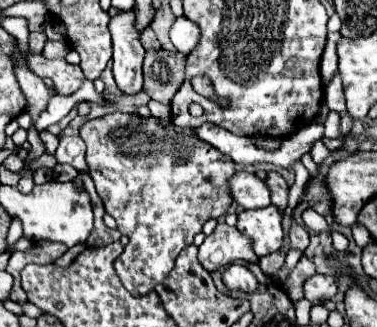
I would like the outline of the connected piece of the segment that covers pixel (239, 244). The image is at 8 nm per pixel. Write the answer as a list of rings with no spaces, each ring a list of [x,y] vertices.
[[[222,222],[210,236],[206,236],[204,244],[200,246],[198,260],[208,272],[214,272],[234,260],[256,262],[258,256],[254,254],[252,240],[246,234],[238,232],[236,226],[228,226]]]

